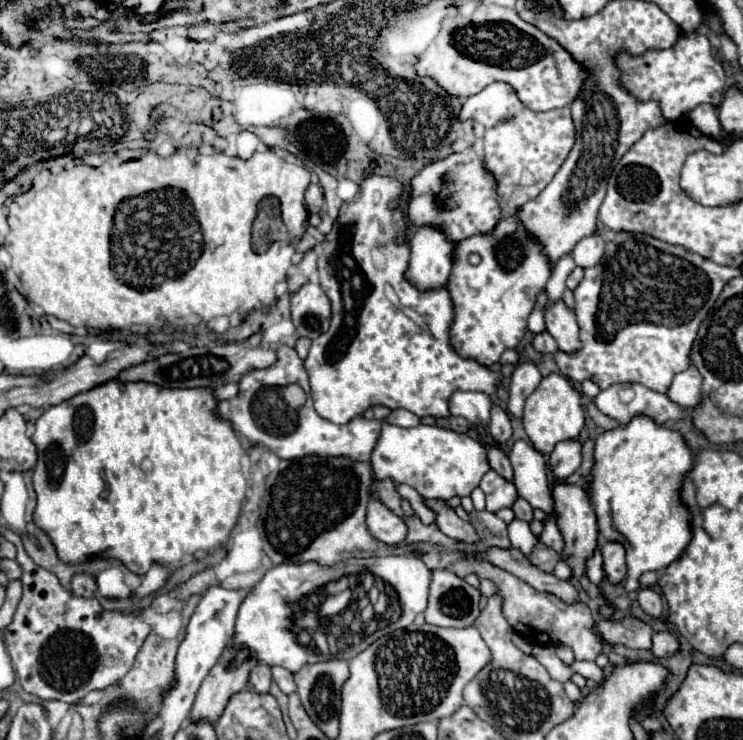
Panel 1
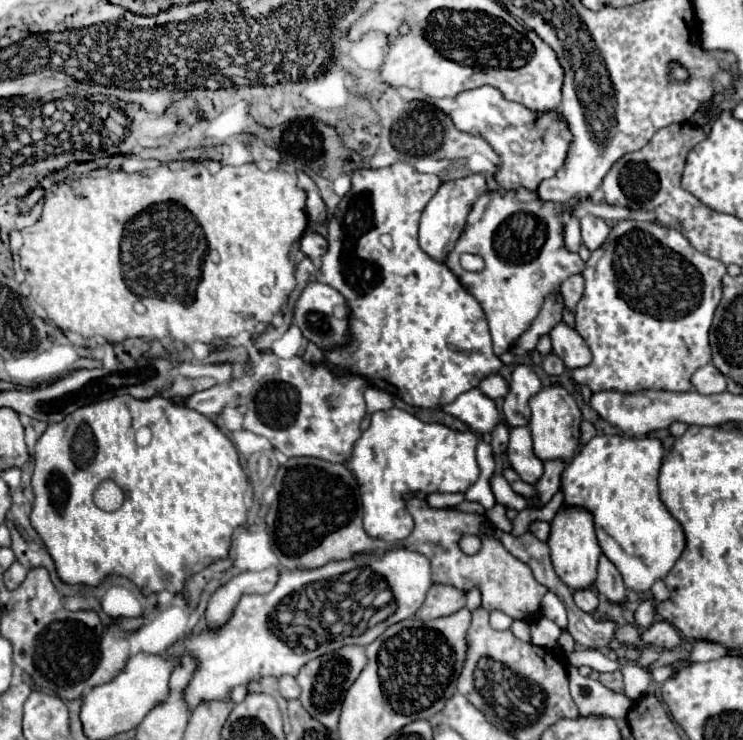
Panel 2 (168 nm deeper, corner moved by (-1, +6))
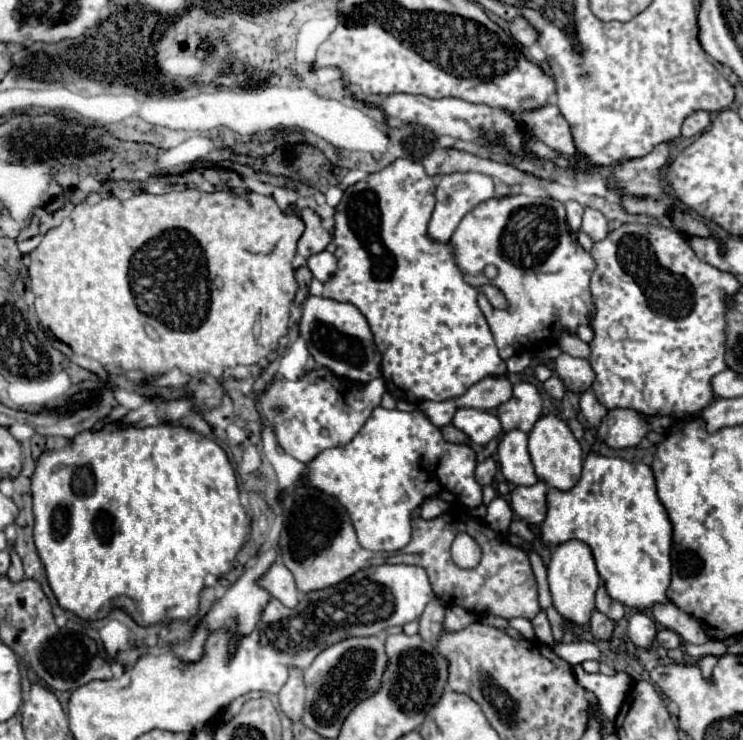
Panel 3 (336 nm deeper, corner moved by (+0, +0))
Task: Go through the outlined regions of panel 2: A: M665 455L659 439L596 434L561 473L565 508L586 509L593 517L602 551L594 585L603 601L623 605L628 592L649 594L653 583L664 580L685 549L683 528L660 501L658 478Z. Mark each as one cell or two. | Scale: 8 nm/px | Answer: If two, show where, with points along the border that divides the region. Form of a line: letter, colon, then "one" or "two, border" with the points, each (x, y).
A: two, border (602, 553), (616, 568), (627, 592)

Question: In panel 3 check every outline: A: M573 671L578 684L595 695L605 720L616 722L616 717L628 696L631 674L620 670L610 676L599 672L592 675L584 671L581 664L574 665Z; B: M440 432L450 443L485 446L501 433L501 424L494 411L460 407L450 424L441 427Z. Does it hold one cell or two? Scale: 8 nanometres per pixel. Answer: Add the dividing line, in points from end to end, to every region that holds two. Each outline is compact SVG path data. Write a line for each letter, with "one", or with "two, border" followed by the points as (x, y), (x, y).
A: one
B: two, border (451, 421), (462, 431), (471, 442)

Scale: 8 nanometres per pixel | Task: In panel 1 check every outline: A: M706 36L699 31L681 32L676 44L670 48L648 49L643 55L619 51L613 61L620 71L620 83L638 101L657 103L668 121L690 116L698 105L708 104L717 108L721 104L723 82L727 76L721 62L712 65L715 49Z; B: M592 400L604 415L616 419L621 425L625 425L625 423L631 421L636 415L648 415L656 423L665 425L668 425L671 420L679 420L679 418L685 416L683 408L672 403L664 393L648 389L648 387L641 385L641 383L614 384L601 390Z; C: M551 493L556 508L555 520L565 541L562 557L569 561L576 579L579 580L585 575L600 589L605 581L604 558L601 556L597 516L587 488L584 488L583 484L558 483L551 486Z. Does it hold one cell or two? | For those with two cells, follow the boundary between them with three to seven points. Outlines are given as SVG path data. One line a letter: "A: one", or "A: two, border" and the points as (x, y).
A: one
B: one
C: two, border (600, 541), (584, 561), (585, 574)

